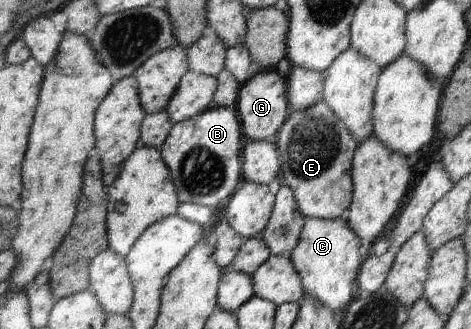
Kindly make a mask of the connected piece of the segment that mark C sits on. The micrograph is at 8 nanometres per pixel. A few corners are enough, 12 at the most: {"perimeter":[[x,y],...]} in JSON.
{"perimeter":[[306,218],[290,258],[305,295],[332,313],[365,261],[344,218]]}

